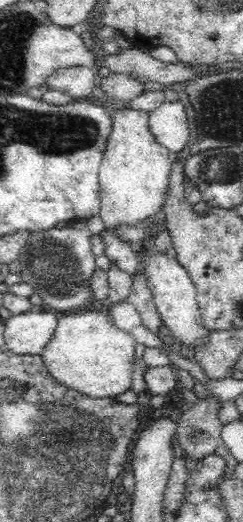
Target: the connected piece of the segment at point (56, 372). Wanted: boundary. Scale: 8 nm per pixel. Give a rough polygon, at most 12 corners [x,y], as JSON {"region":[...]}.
{"region":[[99,304],[60,314],[39,356],[86,397],[133,387],[137,345]]}

